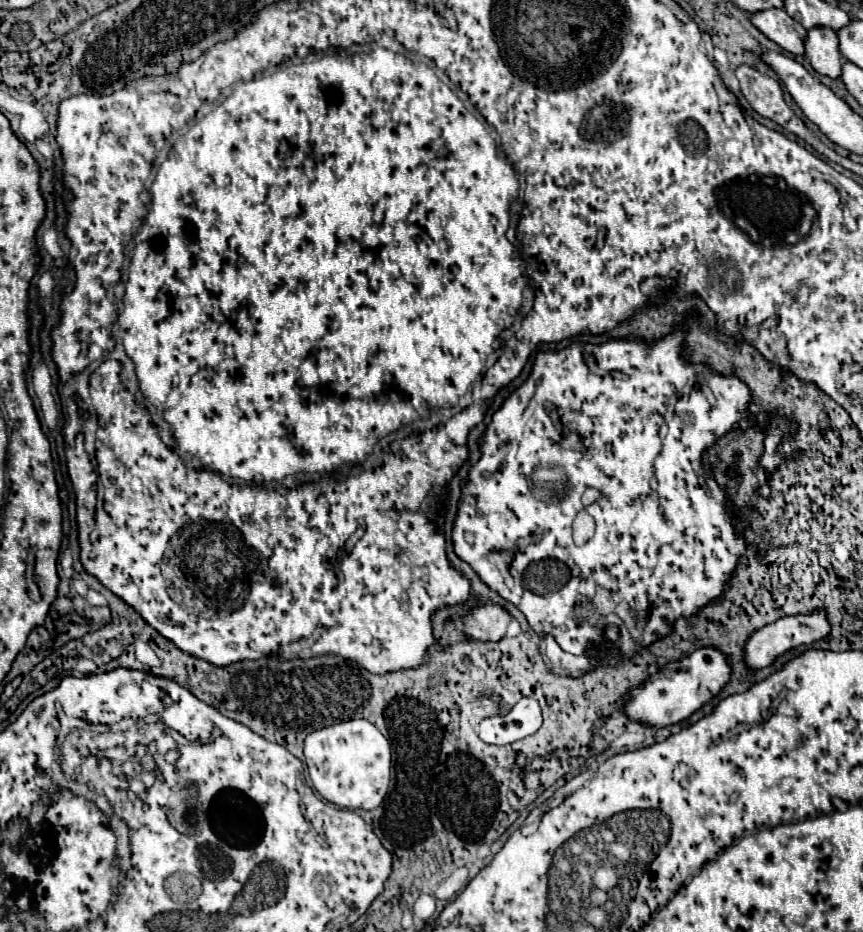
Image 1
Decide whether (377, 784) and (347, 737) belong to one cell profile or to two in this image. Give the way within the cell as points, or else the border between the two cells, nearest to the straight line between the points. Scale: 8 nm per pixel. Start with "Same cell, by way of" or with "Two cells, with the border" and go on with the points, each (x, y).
Same cell, by way of (370, 780), (351, 750)

